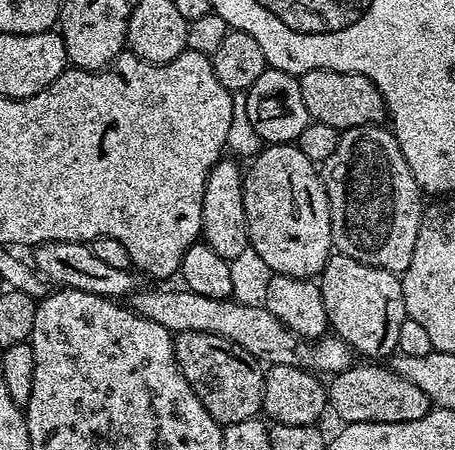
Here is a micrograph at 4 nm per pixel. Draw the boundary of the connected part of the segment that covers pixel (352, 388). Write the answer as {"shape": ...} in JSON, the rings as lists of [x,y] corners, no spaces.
{"shape":[[[353,363],[349,369],[343,369],[327,382],[328,405],[331,412],[333,409],[341,417],[341,422],[410,423],[428,413],[430,402],[421,388],[395,373],[391,367],[384,366],[383,369],[380,365],[383,364]]]}

